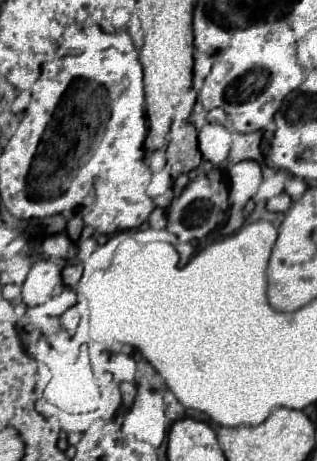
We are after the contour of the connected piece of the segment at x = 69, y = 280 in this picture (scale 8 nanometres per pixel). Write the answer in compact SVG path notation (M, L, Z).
M82 263L64 265L64 267L62 267L62 279L64 279L64 283L66 283L68 287L74 287L80 277L82 277Z

